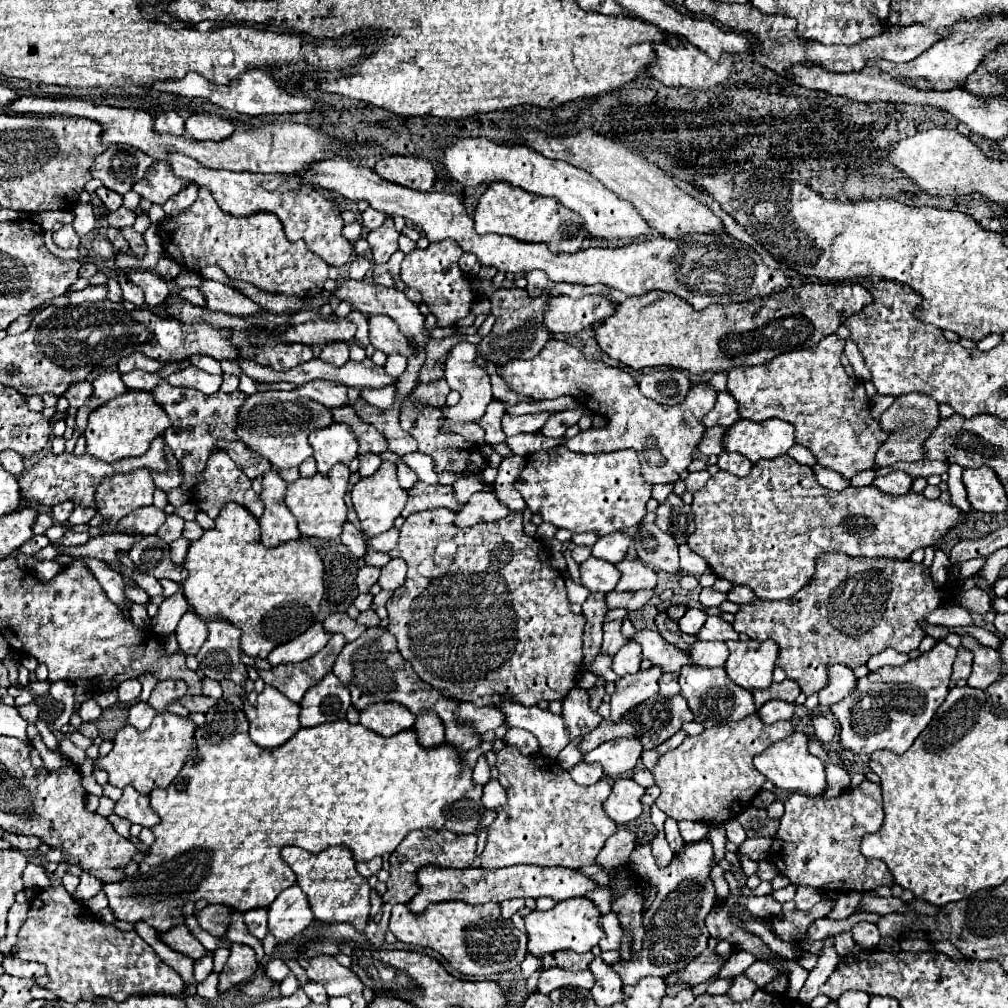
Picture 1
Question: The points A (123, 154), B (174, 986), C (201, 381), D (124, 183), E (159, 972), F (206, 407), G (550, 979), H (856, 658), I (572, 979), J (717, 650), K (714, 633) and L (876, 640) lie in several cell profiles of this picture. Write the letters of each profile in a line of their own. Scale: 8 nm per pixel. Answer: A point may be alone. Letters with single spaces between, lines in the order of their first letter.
A D
B E
C
F
G I
H L
J
K

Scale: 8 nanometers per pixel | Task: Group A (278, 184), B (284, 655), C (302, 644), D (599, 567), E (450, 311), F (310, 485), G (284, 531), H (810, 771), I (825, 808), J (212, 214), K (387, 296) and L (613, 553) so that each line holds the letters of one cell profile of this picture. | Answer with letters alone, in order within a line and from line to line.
A
B C
D
E
F
G
H
I
J
K
L

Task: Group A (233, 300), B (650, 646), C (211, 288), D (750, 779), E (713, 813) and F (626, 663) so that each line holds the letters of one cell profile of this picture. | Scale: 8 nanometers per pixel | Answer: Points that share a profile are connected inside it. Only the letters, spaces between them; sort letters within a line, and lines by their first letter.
A C
B
D E
F

